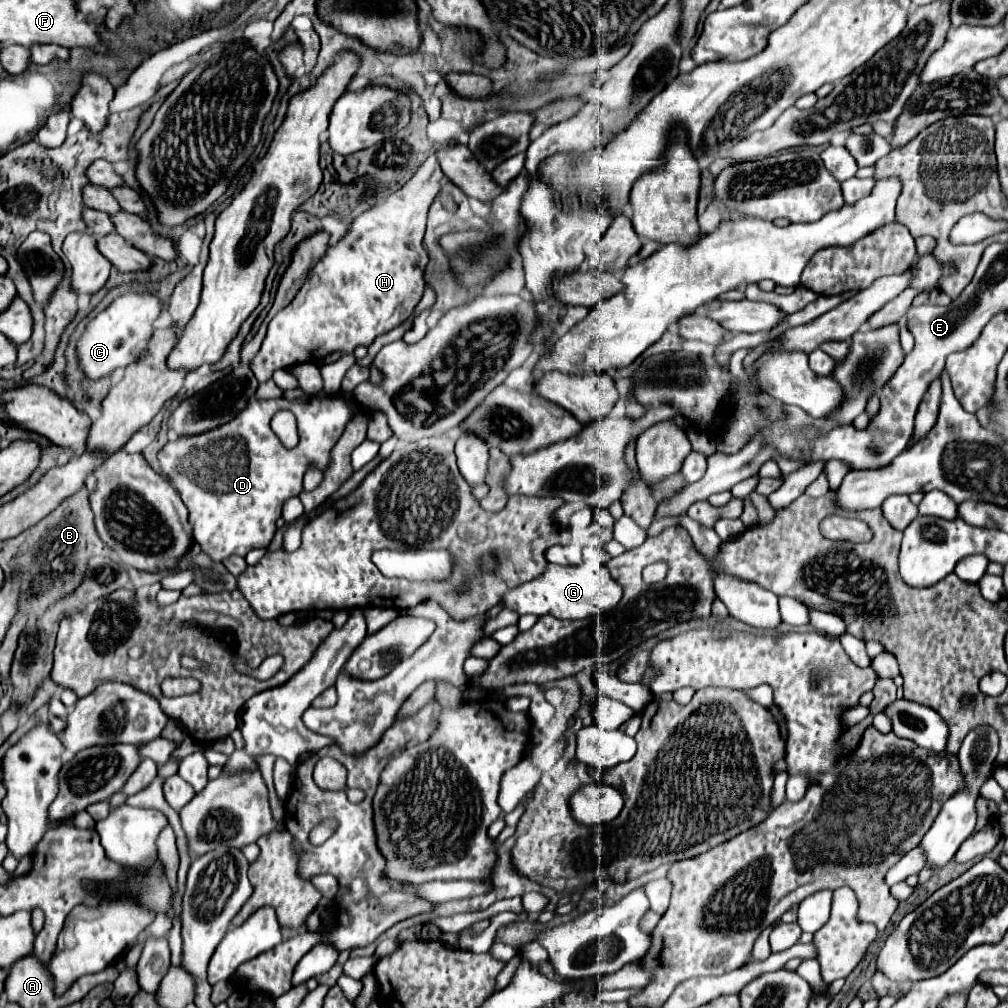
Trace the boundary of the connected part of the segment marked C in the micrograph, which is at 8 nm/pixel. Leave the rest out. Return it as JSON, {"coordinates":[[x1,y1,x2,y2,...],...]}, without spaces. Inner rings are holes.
{"coordinates":[[143,289,119,295,105,311,91,319,77,339,77,361,83,379,99,381,101,377,109,377,113,371,125,369,147,355,147,343,155,331,153,323,159,319,163,309,165,303,149,289]]}

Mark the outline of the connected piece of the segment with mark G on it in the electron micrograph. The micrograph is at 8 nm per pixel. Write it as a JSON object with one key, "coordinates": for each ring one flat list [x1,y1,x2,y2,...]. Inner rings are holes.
{"coordinates":[[549,563,541,577,527,581,519,587,505,591,503,607,517,611,517,615,553,615,557,619,585,619,589,615,601,615,611,611,623,595,617,581,611,579,605,563,581,563,575,567,563,567]]}

